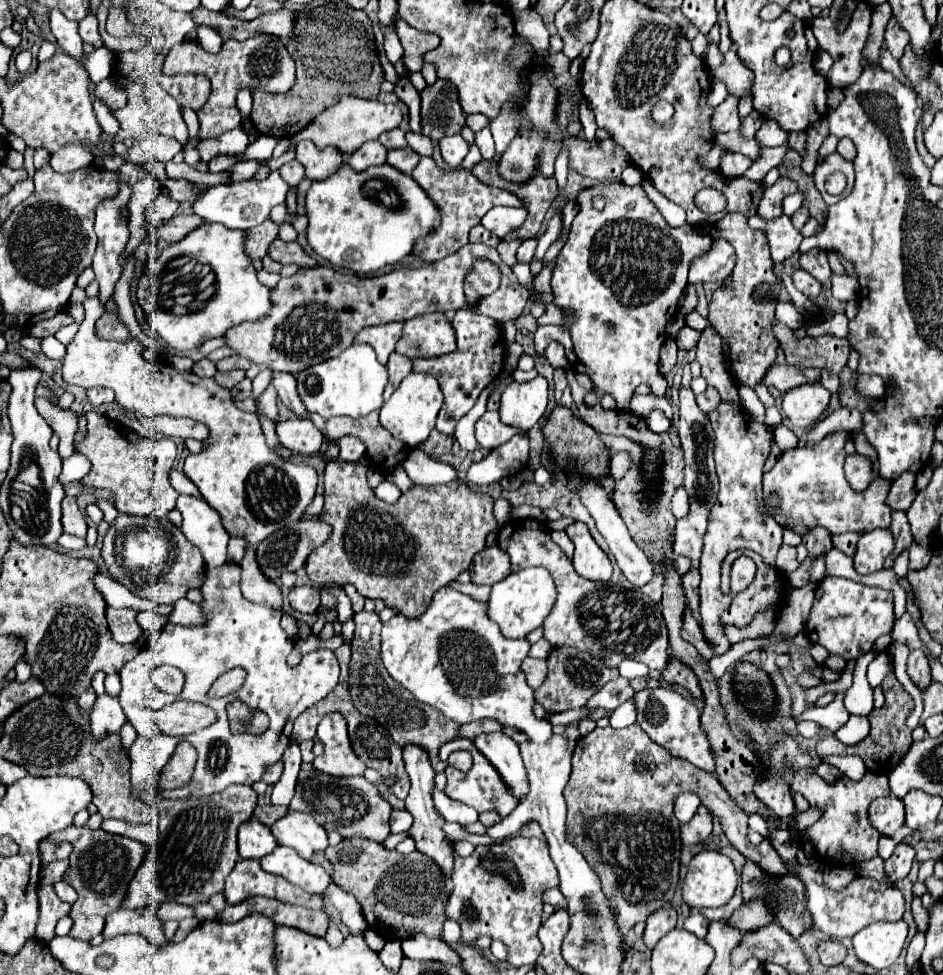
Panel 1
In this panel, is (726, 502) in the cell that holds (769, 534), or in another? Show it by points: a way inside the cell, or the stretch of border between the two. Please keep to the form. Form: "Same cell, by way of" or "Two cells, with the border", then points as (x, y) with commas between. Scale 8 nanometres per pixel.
Same cell, by way of (754, 521)

